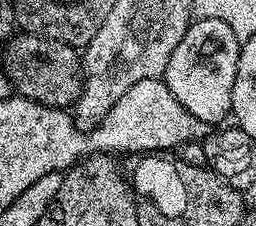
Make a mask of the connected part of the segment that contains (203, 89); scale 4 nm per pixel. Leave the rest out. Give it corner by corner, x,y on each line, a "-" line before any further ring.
194,18
184,32
180,44
166,61
164,81
167,88
196,116
196,120
207,124
222,124
231,117
232,84
236,84
236,64
240,40
224,20

